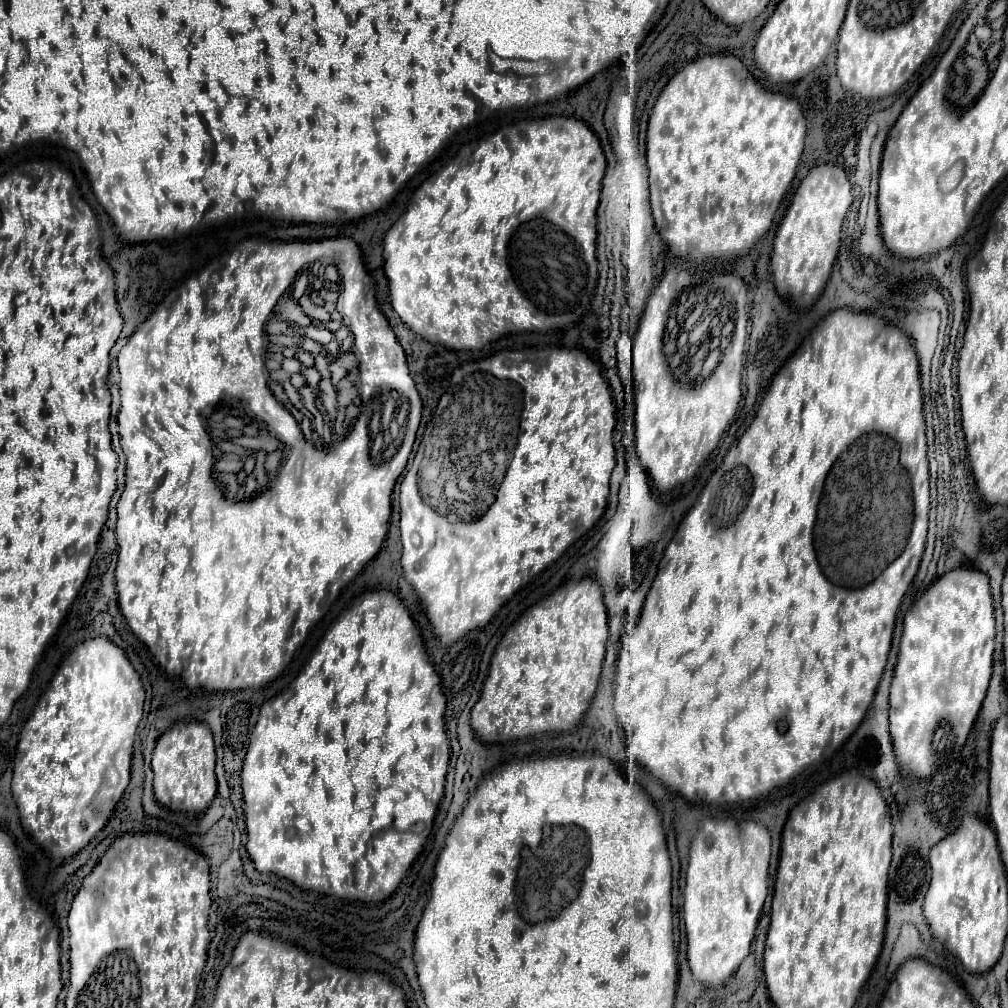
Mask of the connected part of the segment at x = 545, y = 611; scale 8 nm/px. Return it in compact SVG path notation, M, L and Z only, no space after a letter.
M583 576L581 580L563 584L549 596L541 598L509 626L491 656L489 676L483 684L481 698L471 710L471 726L475 734L483 742L503 742L511 738L535 736L541 732L565 732L577 726L597 690L607 638L609 634L603 592L593 578Z

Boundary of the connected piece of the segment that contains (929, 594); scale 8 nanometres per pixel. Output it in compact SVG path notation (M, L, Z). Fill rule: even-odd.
M959 566L943 574L909 606L903 624L905 626L899 644L899 656L891 682L891 700L889 700L891 740L901 772L909 776L929 778L937 768L935 766L937 754L933 752L935 730L939 728L941 722L947 720L955 734L955 748L963 748L991 680L995 616L989 592L989 576L971 566Z

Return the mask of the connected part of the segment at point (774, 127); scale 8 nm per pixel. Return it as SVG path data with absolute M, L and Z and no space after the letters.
M705 56L699 60L693 60L685 64L661 90L651 116L649 116L649 128L647 128L647 164L649 164L649 190L651 190L651 208L655 226L669 246L669 250L683 258L725 258L729 256L729 250L739 248L739 244L755 244L773 224L773 214L779 208L779 202L783 194L789 190L791 180L795 176L795 170L799 166L799 158L803 152L803 140L805 140L805 118L801 114L799 102L795 98L767 92L763 86L759 86L753 76L747 72L747 68L741 64L735 56Z

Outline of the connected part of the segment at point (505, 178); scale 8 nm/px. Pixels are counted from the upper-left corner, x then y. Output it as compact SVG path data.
M551 116L531 120L519 128L509 126L501 134L481 138L473 142L465 154L457 154L443 170L425 180L413 194L405 214L387 230L383 238L383 258L385 274L389 278L389 296L393 310L399 318L421 338L443 344L449 350L481 350L487 342L497 340L503 334L513 332L547 332L553 328L563 328L579 320L585 312L595 284L597 284L597 258L595 258L595 238L597 238L597 204L601 194L601 180L605 174L605 156L599 146L597 136L578 119Z

